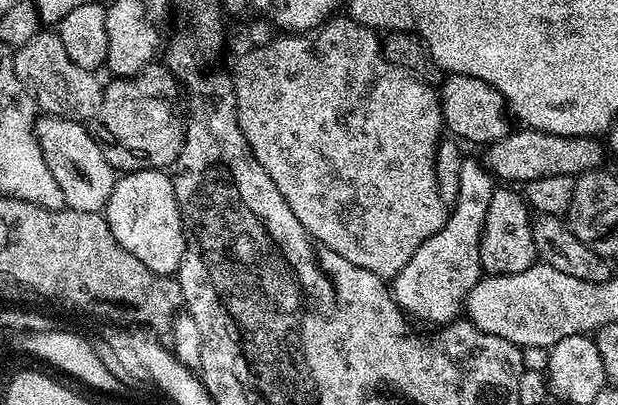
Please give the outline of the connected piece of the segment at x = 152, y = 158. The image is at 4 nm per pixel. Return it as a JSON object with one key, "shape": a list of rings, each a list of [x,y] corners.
{"shape":[[[154,62],[147,65],[138,76],[118,76],[110,81],[110,84],[104,85],[101,105],[91,124],[93,137],[97,139],[103,158],[107,158],[109,165],[121,174],[152,168],[172,169],[185,141],[185,120],[177,117],[177,112],[173,109],[177,104],[179,85],[172,70],[166,68],[164,63]]]}

